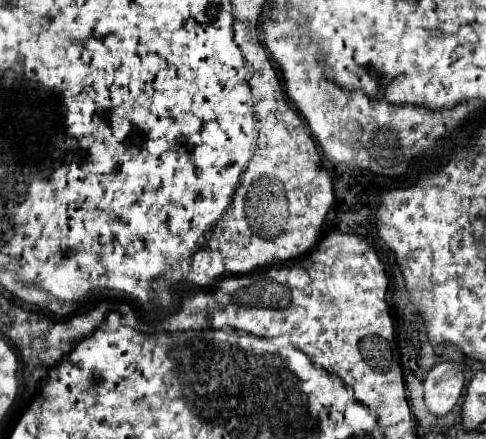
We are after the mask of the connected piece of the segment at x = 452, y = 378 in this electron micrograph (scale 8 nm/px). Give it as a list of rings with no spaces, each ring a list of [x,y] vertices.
[[[442,361],[434,365],[424,381],[424,401],[430,413],[446,415],[458,403],[464,387],[462,367],[454,361]]]

